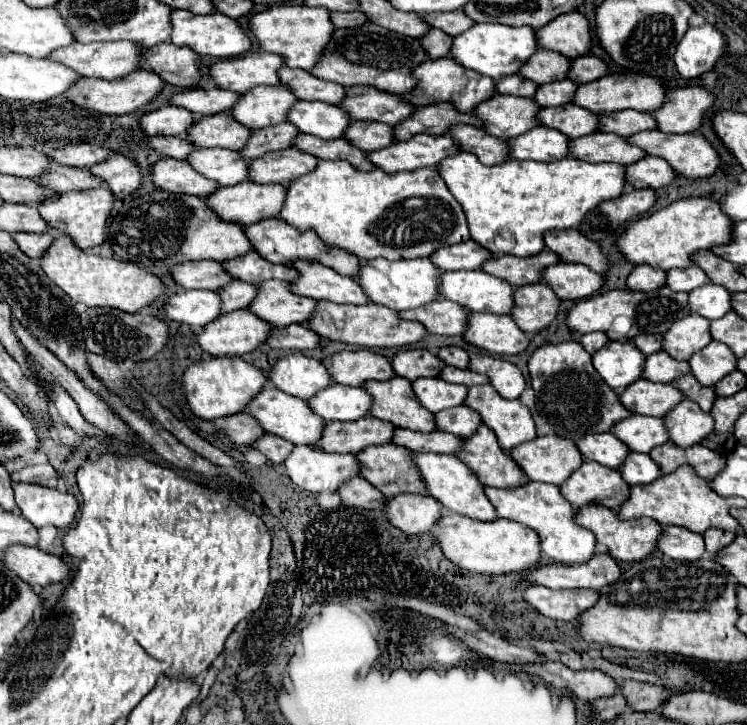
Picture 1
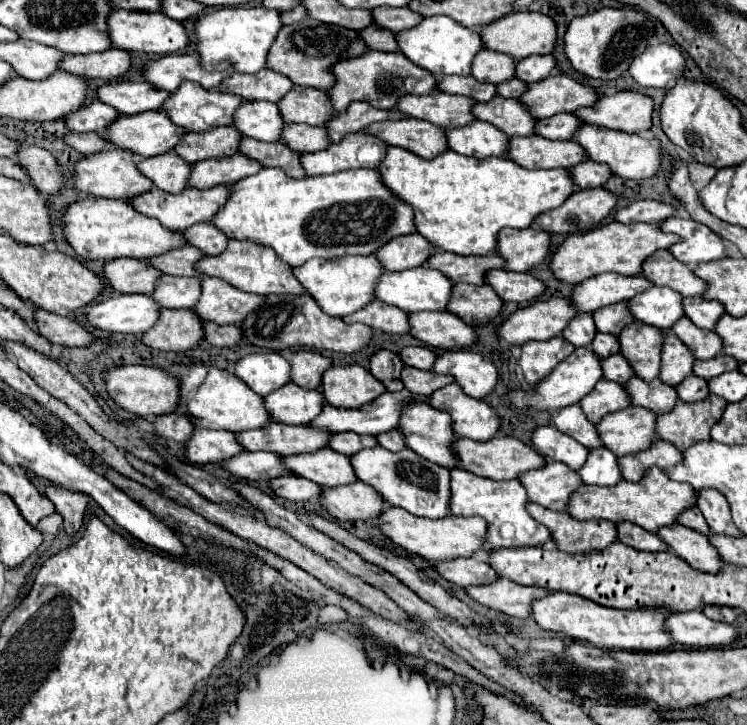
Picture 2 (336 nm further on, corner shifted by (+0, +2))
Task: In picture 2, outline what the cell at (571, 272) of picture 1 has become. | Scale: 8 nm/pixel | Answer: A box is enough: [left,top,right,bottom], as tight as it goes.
[488,269,546,303]

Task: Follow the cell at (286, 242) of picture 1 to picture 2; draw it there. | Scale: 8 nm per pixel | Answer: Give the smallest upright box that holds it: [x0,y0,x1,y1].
[184,223,230,255]

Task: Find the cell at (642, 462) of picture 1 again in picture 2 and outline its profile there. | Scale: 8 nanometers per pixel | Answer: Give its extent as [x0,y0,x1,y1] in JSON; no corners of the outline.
[578,449,622,485]

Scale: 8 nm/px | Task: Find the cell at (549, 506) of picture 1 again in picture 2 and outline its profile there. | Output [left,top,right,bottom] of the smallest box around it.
[450,467,552,549]

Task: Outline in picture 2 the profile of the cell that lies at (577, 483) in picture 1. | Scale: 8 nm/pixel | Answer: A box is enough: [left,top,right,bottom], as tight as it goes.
[518,461,582,511]

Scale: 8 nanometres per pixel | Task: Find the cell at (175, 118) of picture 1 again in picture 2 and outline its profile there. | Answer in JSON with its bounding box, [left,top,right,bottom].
[64,101,120,133]

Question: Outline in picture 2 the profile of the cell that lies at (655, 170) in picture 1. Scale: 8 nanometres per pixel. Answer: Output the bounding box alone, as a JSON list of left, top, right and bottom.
[570,161,610,189]

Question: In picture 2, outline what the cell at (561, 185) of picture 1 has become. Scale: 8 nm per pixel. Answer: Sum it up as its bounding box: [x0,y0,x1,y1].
[378,147,574,255]

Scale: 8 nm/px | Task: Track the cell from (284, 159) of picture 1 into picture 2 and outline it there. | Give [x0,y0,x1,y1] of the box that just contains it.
[190,155,262,189]

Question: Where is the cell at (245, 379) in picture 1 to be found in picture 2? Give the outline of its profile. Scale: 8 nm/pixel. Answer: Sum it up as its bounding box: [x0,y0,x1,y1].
[106,365,178,417]

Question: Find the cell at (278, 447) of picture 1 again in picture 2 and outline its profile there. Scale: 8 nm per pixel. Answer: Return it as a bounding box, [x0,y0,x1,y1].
[186,429,244,463]

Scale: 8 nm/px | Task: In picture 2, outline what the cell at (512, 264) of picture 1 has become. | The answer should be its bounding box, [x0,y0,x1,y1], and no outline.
[428,251,506,285]

